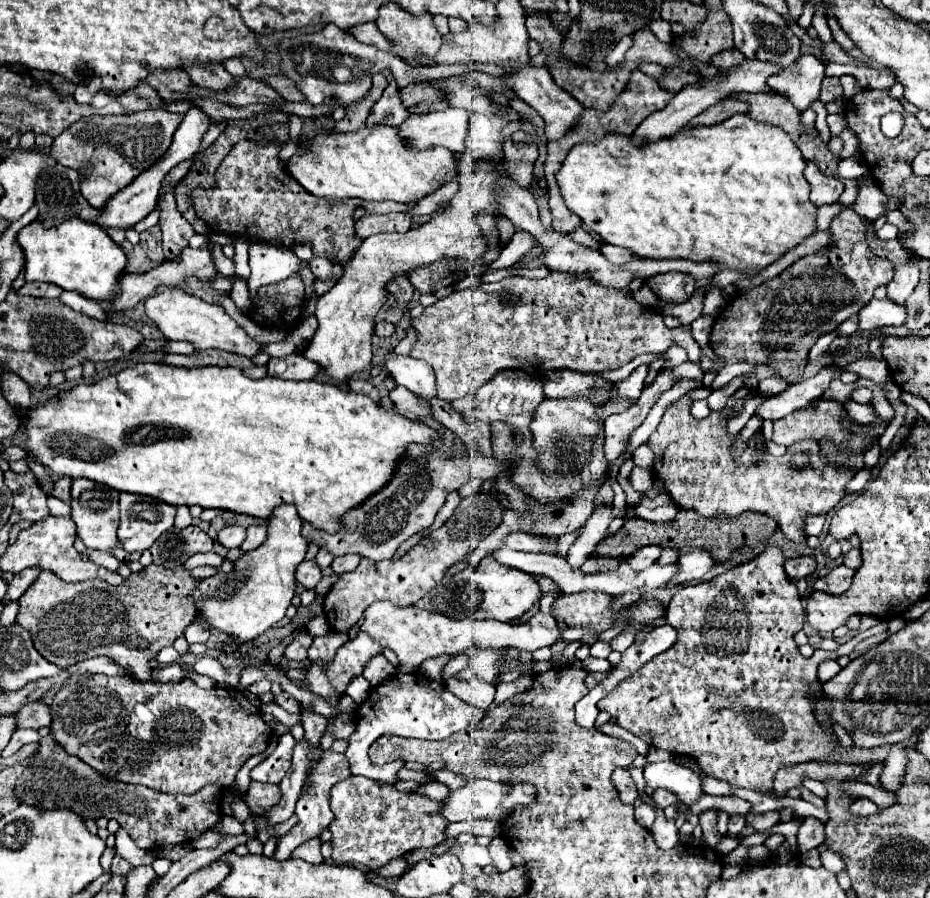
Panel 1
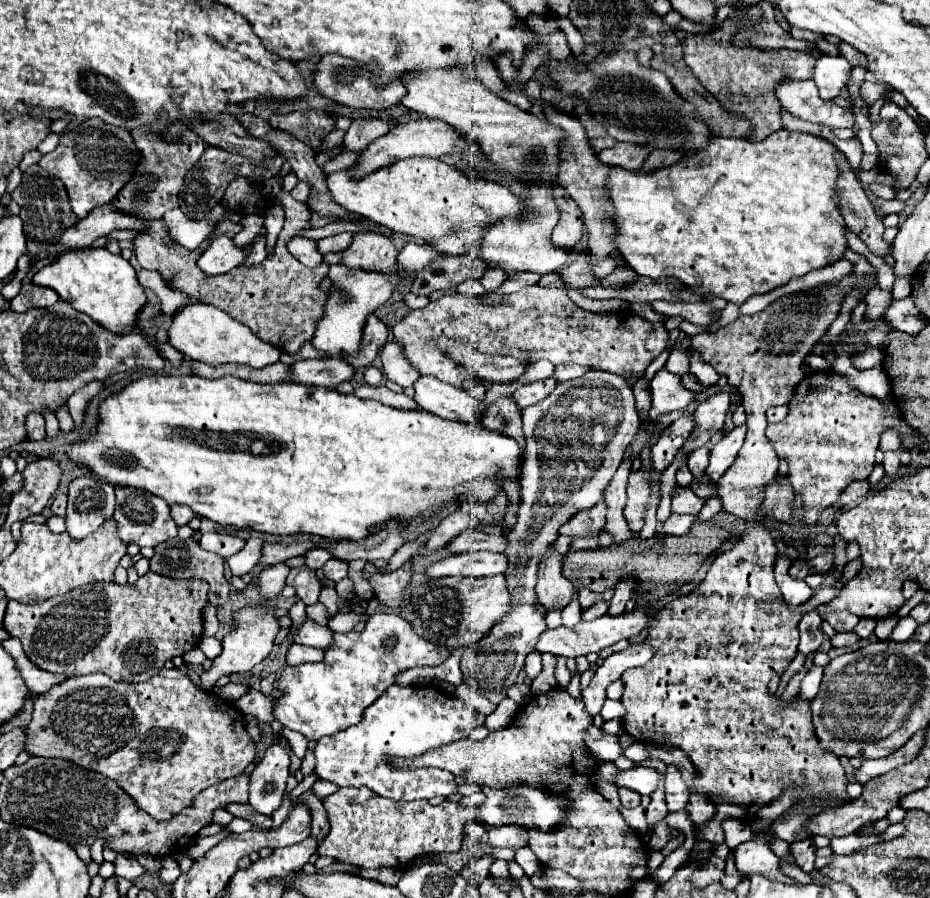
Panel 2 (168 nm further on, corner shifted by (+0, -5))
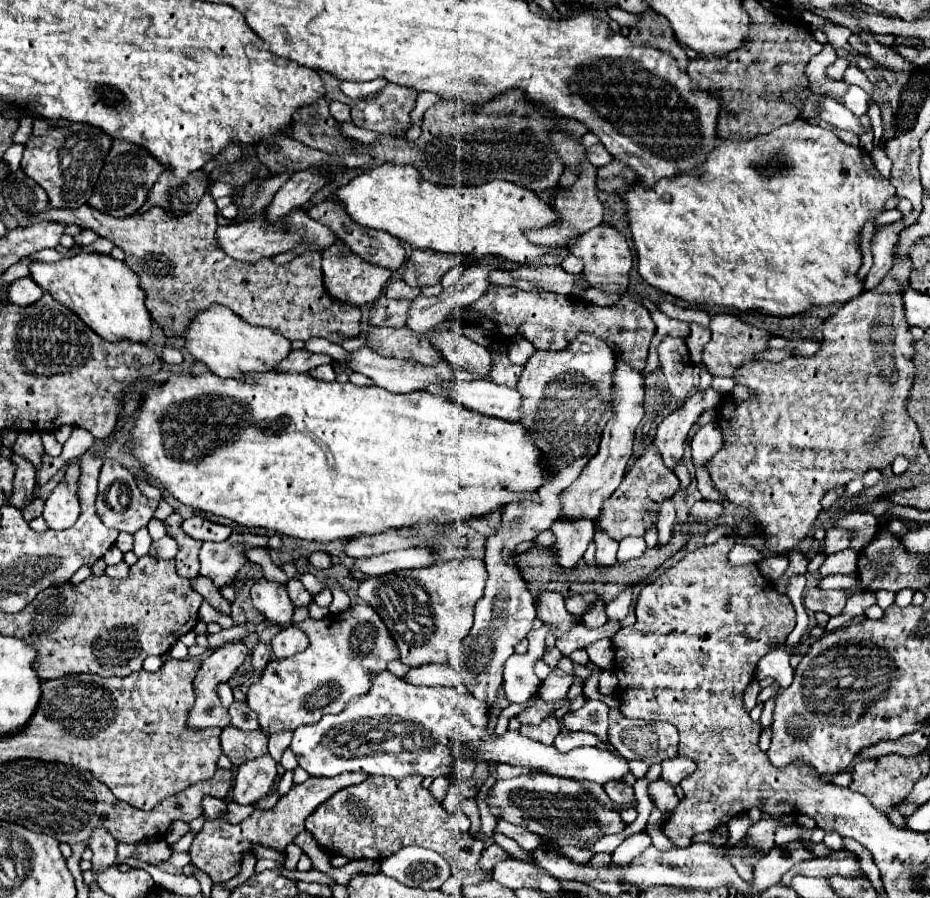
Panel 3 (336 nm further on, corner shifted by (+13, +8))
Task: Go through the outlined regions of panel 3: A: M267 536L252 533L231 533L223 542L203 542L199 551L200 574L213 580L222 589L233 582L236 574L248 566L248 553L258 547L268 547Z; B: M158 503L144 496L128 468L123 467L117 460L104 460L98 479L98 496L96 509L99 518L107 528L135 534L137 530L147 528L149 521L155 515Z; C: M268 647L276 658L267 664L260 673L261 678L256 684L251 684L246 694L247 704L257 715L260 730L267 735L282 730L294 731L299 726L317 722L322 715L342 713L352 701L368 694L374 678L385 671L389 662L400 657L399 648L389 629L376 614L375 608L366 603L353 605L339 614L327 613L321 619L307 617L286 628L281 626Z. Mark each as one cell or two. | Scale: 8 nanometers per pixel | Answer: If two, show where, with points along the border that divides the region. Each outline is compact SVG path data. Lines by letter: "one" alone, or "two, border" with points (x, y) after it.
A: one
B: one
C: two, border (293, 625), (297, 626), (307, 637), (306, 646), (293, 655), (276, 657)

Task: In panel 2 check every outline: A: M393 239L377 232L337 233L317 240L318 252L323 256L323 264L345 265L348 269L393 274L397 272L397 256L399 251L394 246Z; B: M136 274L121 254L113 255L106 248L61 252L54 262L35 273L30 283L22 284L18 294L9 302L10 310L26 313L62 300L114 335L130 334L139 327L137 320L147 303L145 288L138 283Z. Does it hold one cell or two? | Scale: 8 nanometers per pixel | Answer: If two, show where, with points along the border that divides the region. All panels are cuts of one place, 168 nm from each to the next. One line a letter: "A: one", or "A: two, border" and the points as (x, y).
A: two, border (353, 233), (349, 245), (344, 250), (328, 252), (322, 255)
B: two, border (31, 282), (48, 286), (60, 299)

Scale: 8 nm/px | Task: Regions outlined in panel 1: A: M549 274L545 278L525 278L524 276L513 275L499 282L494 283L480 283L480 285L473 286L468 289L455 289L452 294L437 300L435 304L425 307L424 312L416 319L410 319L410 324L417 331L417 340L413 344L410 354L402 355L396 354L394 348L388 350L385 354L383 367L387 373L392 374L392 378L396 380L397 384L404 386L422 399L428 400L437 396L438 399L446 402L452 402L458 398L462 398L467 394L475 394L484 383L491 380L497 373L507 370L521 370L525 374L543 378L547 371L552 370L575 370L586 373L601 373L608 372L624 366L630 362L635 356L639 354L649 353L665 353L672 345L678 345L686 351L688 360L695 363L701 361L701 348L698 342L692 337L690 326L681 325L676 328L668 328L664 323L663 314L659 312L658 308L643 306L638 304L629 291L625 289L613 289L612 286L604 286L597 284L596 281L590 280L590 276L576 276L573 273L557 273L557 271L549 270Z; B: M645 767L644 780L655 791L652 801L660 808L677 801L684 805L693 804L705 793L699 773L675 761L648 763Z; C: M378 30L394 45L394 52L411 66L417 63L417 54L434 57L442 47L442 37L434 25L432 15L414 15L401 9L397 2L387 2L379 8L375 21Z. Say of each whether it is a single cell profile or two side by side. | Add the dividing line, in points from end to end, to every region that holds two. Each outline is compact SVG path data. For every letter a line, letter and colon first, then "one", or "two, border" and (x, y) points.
A: two, border (408, 355), (424, 360), (433, 369), (437, 395)
B: two, border (655, 791), (658, 788), (668, 789), (675, 795), (677, 800)
C: one

